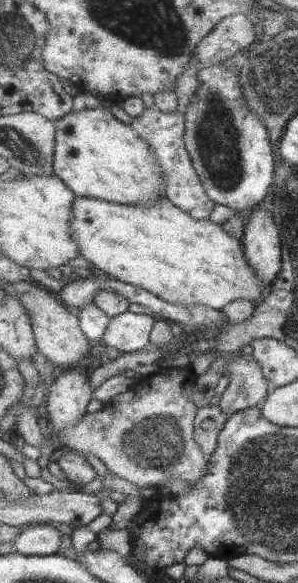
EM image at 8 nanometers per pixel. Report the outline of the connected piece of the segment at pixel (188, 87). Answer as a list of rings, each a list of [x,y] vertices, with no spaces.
[[[186,70],[176,80],[175,93],[177,94],[178,107],[175,112],[163,113],[161,110],[151,110],[147,107],[140,115],[133,117],[131,123],[141,139],[149,143],[152,153],[157,157],[164,180],[166,197],[197,220],[209,218],[216,205],[216,202],[206,193],[204,183],[200,174],[197,174],[192,156],[185,142],[188,124],[186,114],[188,114],[189,105],[192,104],[194,94],[201,88],[201,85],[202,80],[197,74]]]

